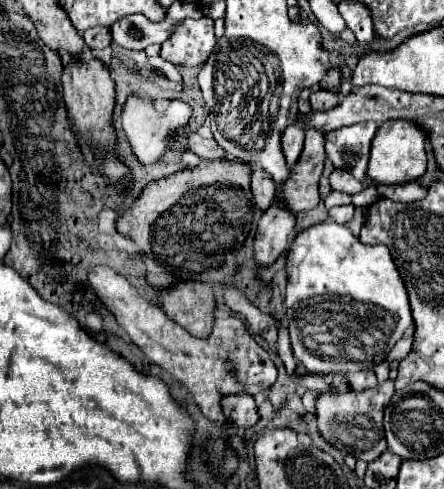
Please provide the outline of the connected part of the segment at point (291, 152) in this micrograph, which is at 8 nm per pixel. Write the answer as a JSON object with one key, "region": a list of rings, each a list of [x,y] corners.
{"region":[[[297,124],[293,126],[287,126],[285,132],[283,132],[283,152],[285,152],[285,158],[287,158],[287,164],[289,166],[295,166],[299,162],[299,156],[301,156],[301,146],[305,142],[305,130]]]}

